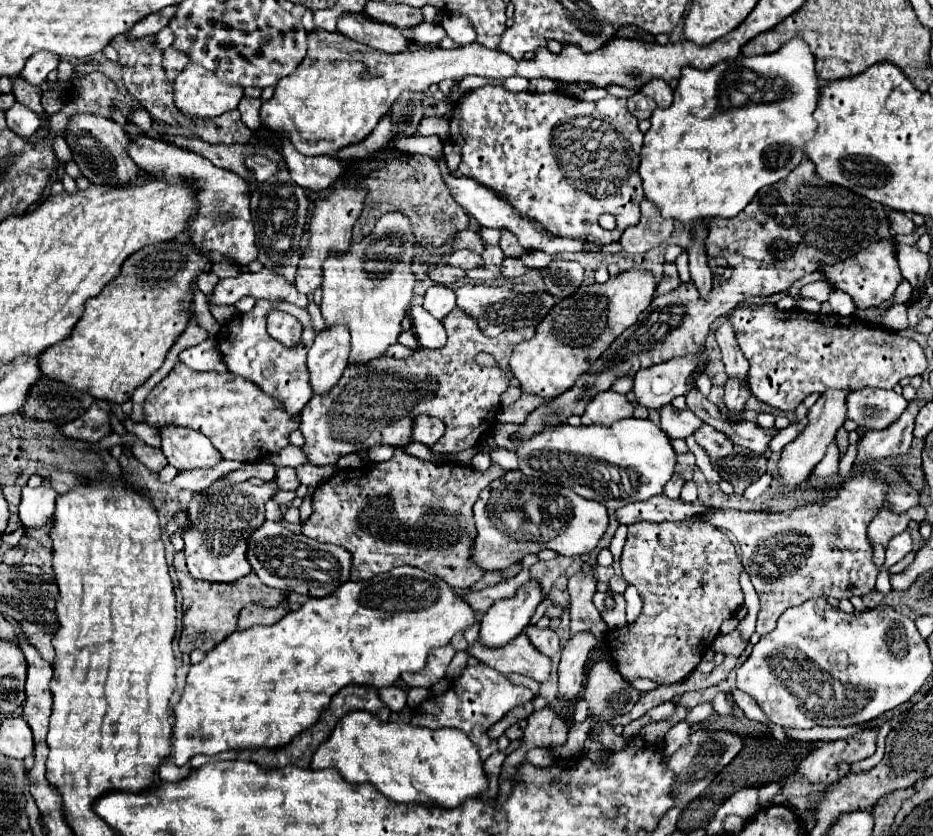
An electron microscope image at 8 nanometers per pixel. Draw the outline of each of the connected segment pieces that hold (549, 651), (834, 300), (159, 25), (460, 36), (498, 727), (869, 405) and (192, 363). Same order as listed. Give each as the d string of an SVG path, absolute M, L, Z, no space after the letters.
M527 626L525 632L527 632L527 636L531 638L531 644L535 644L535 648L541 650L543 654L555 656L555 654L561 652L559 636L557 636L553 630L549 630L549 628L539 630L539 628L535 628L535 626Z
M833 290L831 296L829 296L829 304L833 306L833 312L839 314L839 316L849 316L857 310L853 298L843 290Z
M175 6L163 8L155 14L149 14L143 22L137 22L125 36L147 36L147 34L157 34L159 30L163 30L167 26L167 22L171 20L171 16L175 14Z
M447 14L447 16L443 18L441 26L445 28L447 36L449 36L453 42L461 44L461 46L475 42L475 30L473 30L473 26L471 26L471 22L467 22L467 18L463 18L461 14Z
M503 716L497 724L493 724L489 730L487 730L487 736L491 738L491 740L495 740L495 738L499 738L511 724L515 724L519 718L511 718L511 716Z
M861 388L847 396L847 420L853 420L859 430L883 430L899 420L907 408L907 400L893 390Z
M207 338L197 346L185 348L179 354L179 360L195 372L217 372L217 374L229 372L227 364L223 362L223 356L219 354L219 346L213 338Z

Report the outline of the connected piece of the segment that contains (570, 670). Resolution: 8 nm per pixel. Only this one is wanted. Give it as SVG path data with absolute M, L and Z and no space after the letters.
M577 634L561 652L559 662L559 700L573 702L583 690L585 664L589 652L595 648L597 638L591 634Z

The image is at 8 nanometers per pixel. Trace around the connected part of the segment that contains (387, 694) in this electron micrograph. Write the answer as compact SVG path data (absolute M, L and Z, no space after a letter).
M399 686L383 688L383 690L379 690L379 696L381 696L381 700L391 708L391 712L399 712L399 710L403 710L405 704L407 704L407 694L405 694L405 690L399 688Z

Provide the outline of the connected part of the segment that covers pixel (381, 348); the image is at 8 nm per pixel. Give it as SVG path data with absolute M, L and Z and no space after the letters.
M385 214L373 232L363 238L363 242L353 244L345 254L333 254L323 264L323 304L321 314L325 318L327 326L347 326L351 332L351 352L349 352L349 364L365 364L371 360L377 360L385 356L387 348L391 344L397 344L397 338L401 334L401 322L405 318L405 312L409 310L409 302L413 296L413 272L411 272L411 258L415 258L415 238L411 234L411 226L407 216L403 214Z

